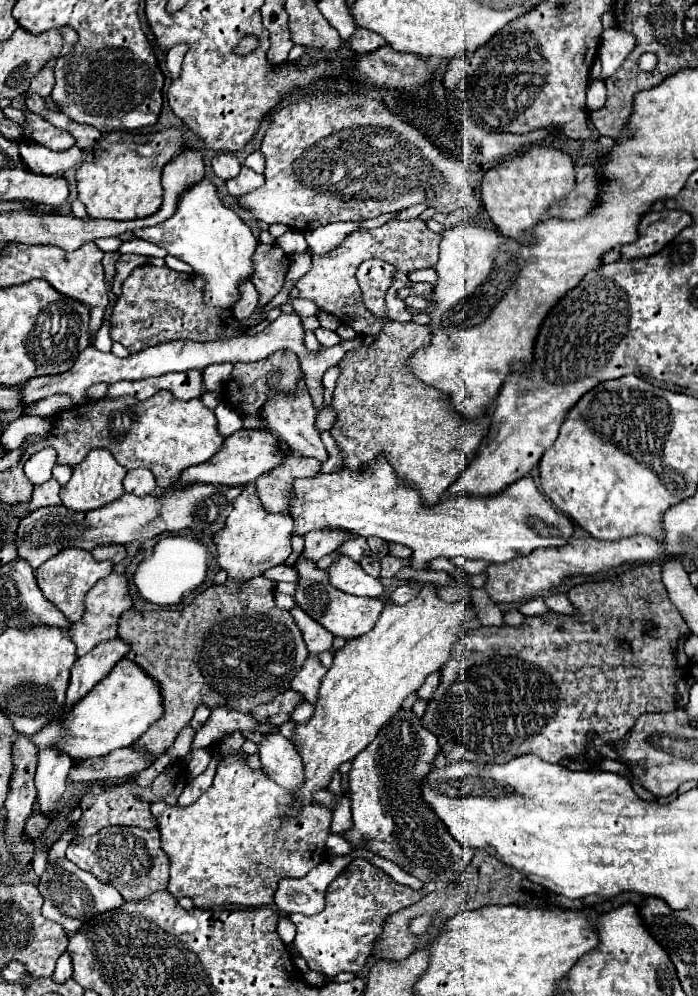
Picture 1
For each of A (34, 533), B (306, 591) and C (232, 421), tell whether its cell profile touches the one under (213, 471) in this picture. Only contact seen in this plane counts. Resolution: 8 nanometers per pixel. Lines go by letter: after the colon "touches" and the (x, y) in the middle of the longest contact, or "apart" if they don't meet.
A: touches (207, 483)
B: apart
C: touches (233, 432)

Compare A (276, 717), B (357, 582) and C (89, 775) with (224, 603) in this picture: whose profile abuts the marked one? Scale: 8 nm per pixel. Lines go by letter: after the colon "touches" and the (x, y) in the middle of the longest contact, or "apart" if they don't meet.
A: touches (268, 702)
B: apart
C: touches (143, 751)

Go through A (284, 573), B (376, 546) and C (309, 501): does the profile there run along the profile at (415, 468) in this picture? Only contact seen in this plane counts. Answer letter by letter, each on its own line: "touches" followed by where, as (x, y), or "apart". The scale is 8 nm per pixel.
A: apart
B: apart
C: touches (398, 478)

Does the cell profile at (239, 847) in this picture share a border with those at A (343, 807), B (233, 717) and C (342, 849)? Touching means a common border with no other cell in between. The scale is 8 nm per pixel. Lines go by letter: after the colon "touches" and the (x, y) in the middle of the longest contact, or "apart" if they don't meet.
A: touches (330, 812)
B: touches (226, 735)
C: touches (325, 844)

